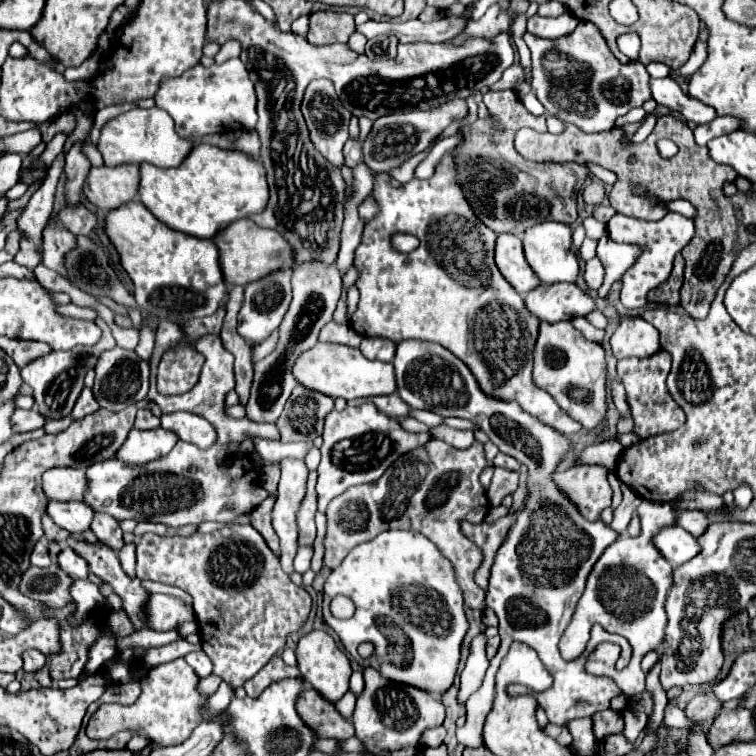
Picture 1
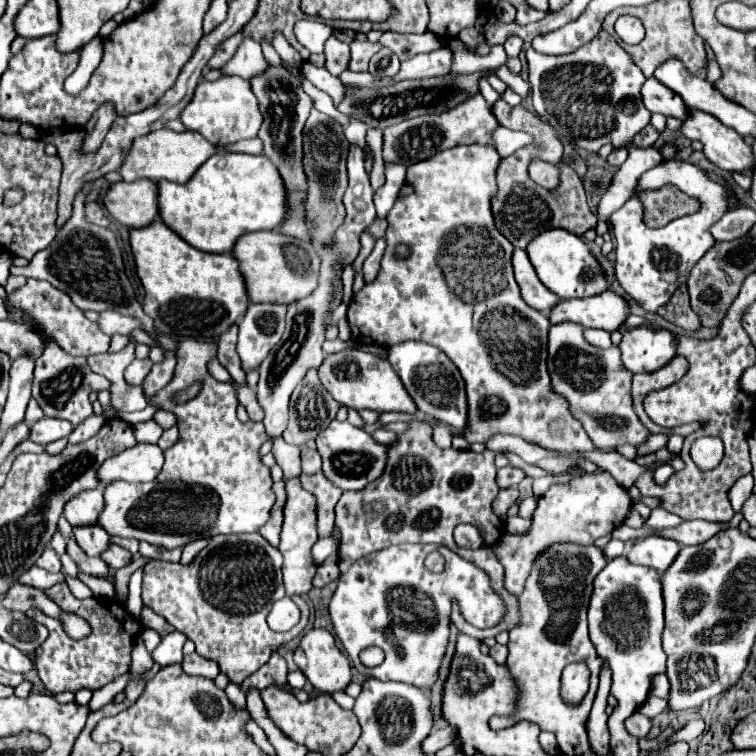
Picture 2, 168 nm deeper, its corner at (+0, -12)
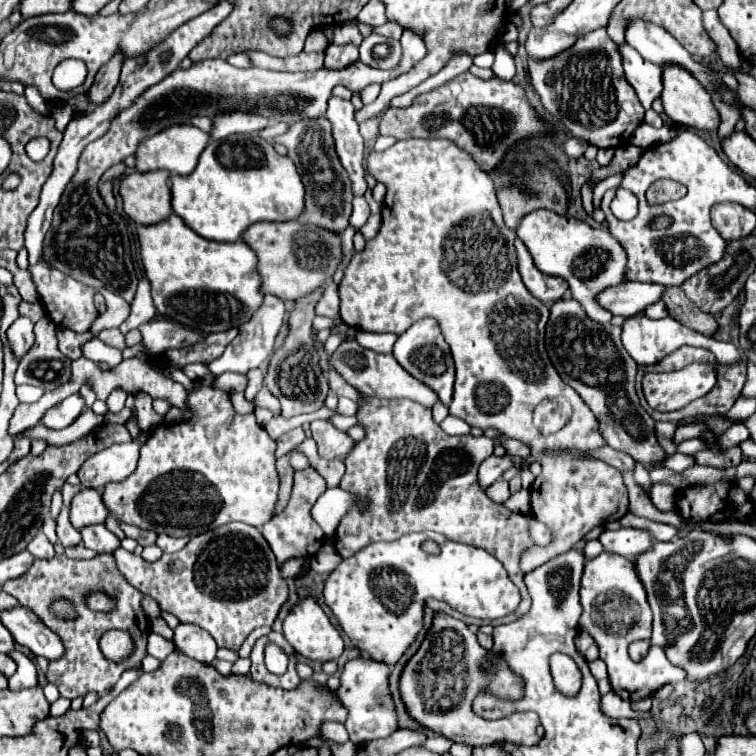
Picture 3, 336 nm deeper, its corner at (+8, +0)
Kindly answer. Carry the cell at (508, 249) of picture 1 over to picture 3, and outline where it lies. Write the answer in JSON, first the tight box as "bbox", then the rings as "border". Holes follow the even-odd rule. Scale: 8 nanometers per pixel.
{"bbox":[516,238,568,304],"border":[[[516,238],[516,252],[518,252],[518,270],[522,276],[522,282],[534,298],[538,298],[544,304],[552,304],[568,292],[566,280],[560,280],[556,276],[546,276],[534,266],[528,248],[518,238]]]}

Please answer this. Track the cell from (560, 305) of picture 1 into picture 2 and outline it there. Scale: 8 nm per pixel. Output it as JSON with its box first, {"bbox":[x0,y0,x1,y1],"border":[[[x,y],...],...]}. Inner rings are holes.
{"bbox":[550,290,630,332],"border":[[[608,290],[590,298],[562,300],[550,312],[550,322],[558,324],[562,320],[578,322],[586,328],[602,328],[608,332],[618,330],[630,316],[630,304],[616,292]]]}

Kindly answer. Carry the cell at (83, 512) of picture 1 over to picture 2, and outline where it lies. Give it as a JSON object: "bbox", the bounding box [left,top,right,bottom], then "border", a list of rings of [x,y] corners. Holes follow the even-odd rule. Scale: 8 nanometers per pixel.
{"bbox":[74,524,112,556],"border":[[[98,524],[86,528],[74,528],[74,538],[88,556],[100,556],[112,544],[110,536]]]}

